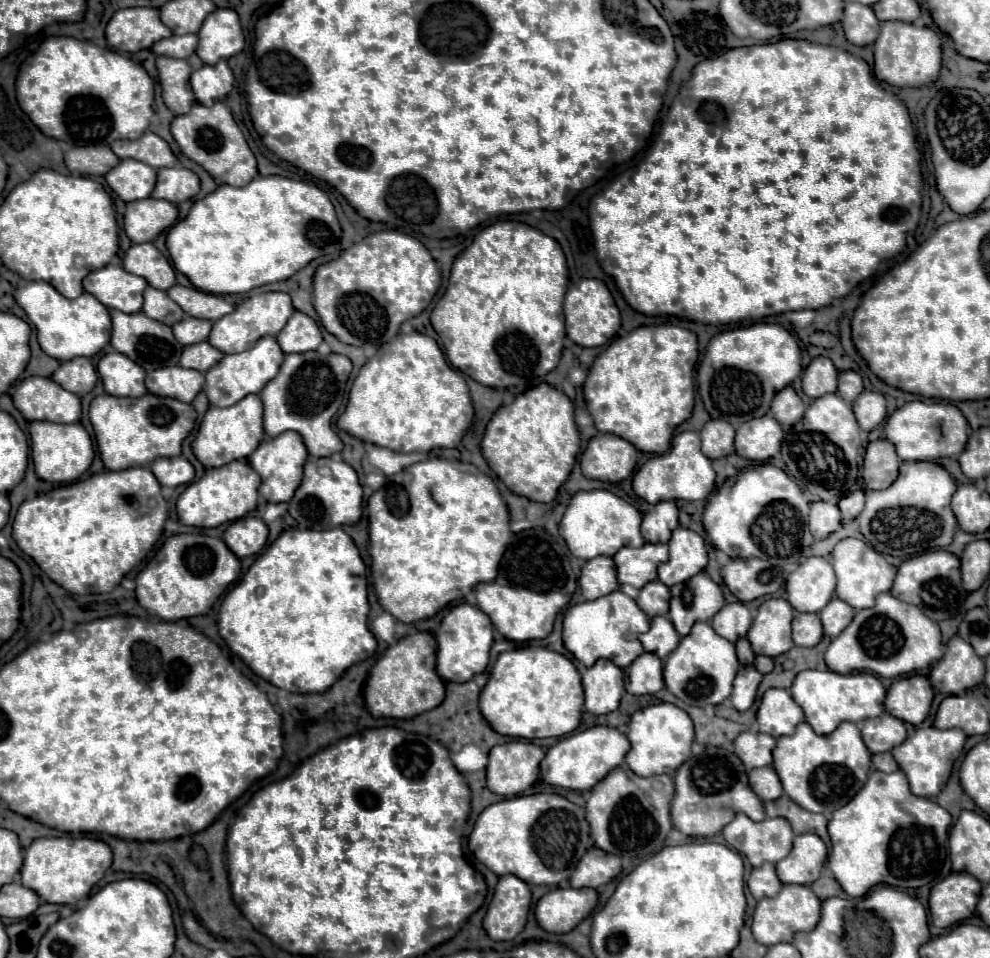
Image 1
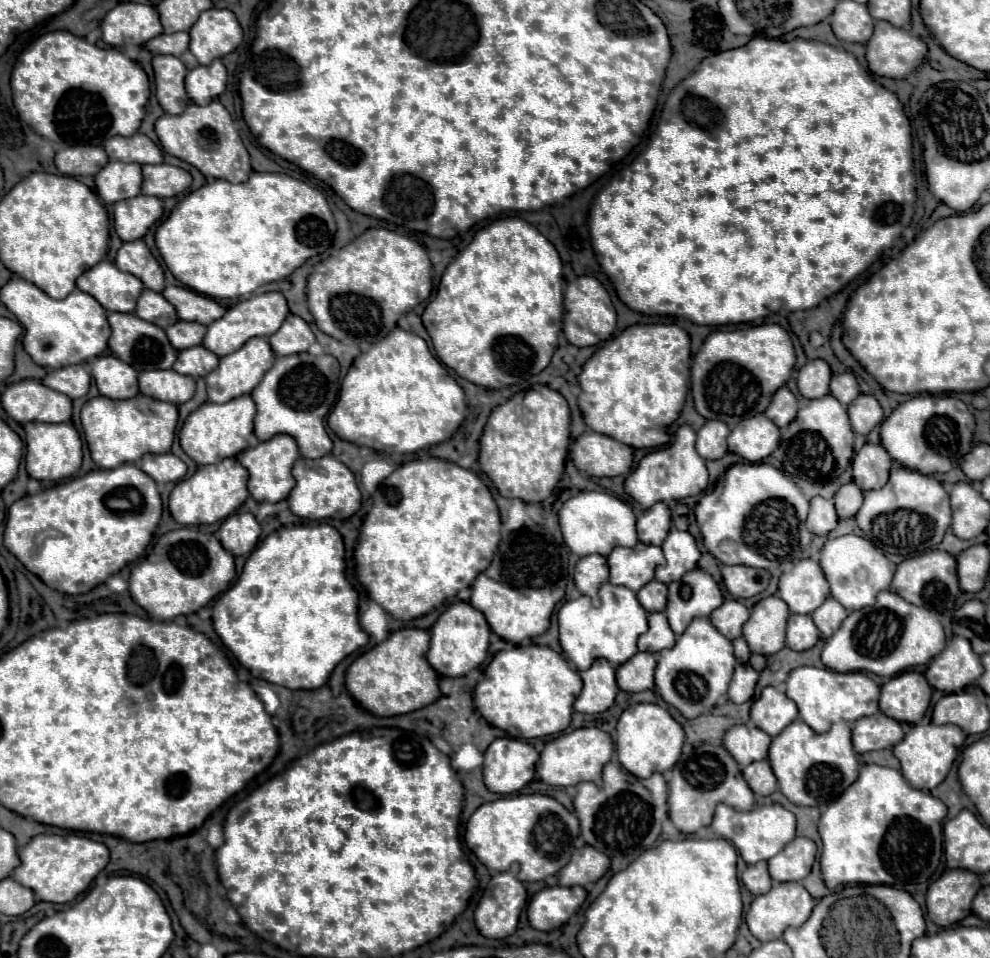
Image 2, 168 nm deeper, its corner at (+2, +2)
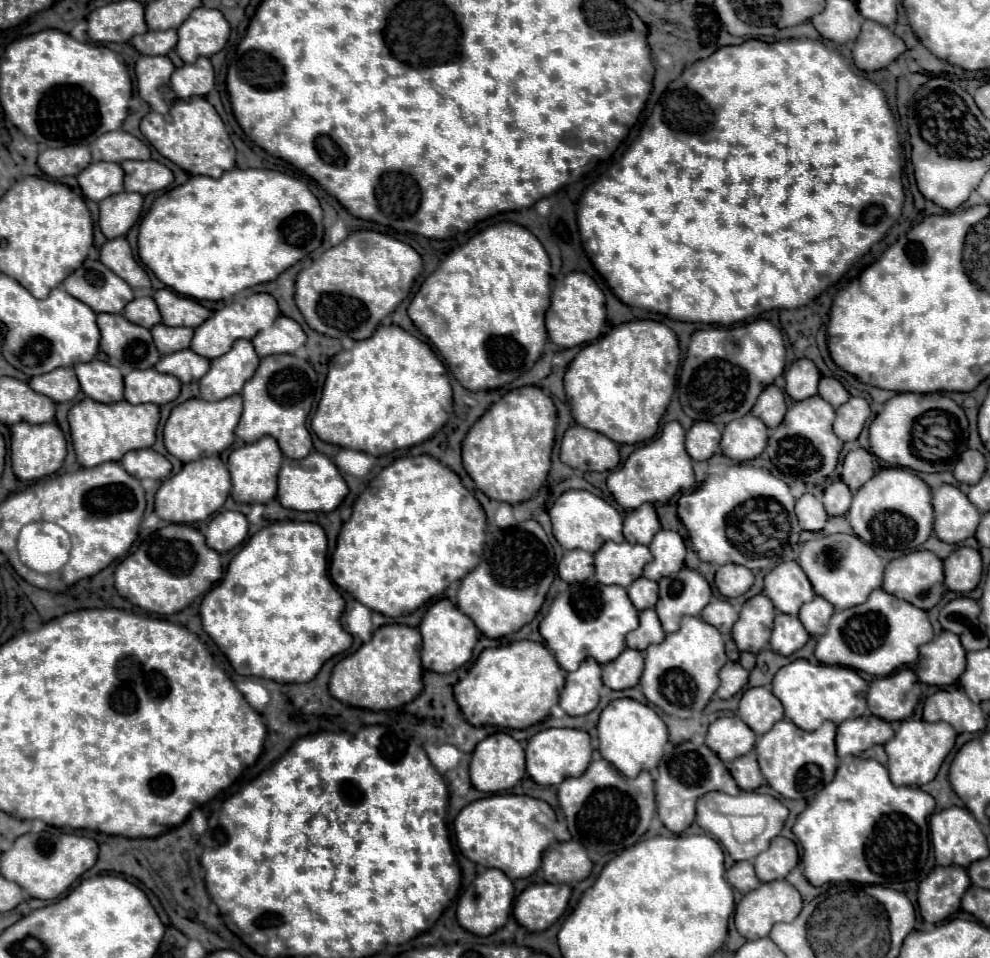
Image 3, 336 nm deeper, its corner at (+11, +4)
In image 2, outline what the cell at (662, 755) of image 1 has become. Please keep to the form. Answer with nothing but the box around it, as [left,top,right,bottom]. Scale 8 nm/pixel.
[616,703,684,779]

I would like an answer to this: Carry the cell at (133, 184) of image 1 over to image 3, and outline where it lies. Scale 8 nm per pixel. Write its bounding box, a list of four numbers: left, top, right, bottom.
[77,163,125,201]

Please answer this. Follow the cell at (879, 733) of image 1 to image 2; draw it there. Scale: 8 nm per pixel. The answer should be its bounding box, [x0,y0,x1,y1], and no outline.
[852,713,904,753]

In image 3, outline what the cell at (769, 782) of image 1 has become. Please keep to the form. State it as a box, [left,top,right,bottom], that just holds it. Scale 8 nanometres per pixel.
[727,751,763,791]

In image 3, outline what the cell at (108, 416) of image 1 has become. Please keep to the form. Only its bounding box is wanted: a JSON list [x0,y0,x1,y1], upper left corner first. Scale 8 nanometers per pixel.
[69,397,159,467]

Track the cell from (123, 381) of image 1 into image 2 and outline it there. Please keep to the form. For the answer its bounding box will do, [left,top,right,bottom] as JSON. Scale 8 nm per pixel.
[90,355,138,399]

